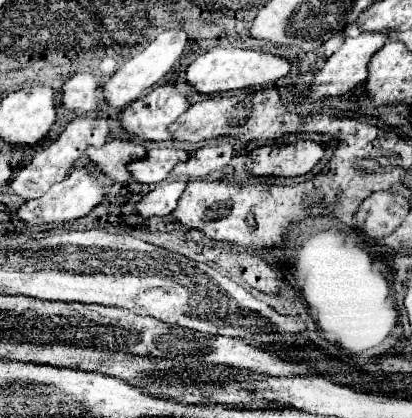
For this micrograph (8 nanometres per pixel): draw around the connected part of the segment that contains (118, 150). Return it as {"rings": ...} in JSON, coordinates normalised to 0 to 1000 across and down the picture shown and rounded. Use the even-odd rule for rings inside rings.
{"rings":[[[265,337],[250,352],[231,356],[216,352],[216,361],[206,361],[206,371],[216,376],[216,385],[245,409],[255,414],[265,428],[274,428],[279,438],[308,438],[313,409],[308,409],[308,390],[318,385],[337,385],[347,380],[357,366],[352,356],[328,342],[328,337]]]}

